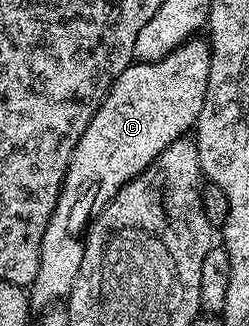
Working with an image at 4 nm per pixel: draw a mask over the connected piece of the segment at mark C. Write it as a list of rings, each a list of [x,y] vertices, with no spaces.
[[[202,38],[185,40],[179,48],[159,60],[132,62],[114,79],[114,85],[103,98],[92,122],[88,122],[88,130],[80,134],[80,142],[76,142],[76,150],[72,150],[58,201],[40,242],[40,266],[33,284],[28,288],[31,309],[52,308],[69,297],[84,258],[84,237],[90,221],[129,180],[136,178],[165,148],[183,139],[189,133],[186,131],[189,128],[191,131],[197,125],[200,110],[204,110],[204,94],[208,94],[210,69],[209,43],[198,39]]]

